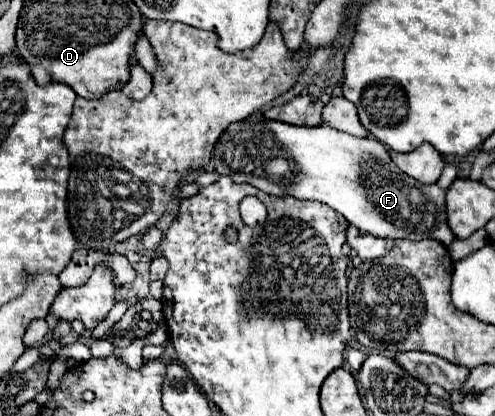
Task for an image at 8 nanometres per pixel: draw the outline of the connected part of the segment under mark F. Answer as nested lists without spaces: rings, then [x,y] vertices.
[[[247,118],[243,122],[231,124],[215,144],[213,154],[215,172],[221,176],[229,176],[235,182],[251,184],[273,196],[293,196],[301,200],[319,200],[337,210],[349,224],[353,224],[359,232],[367,232],[381,238],[407,238],[407,240],[427,240],[433,238],[441,242],[445,248],[451,246],[455,234],[449,230],[447,214],[445,214],[445,194],[439,184],[421,184],[403,174],[389,158],[387,146],[383,146],[377,138],[355,138],[351,134],[339,132],[327,124],[317,128],[309,126],[291,126],[275,120],[257,120]]]

